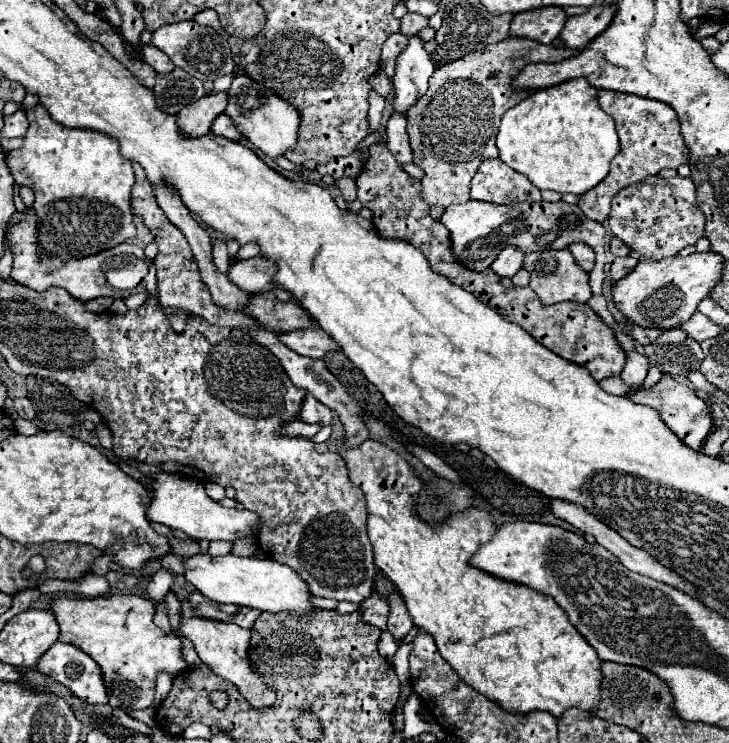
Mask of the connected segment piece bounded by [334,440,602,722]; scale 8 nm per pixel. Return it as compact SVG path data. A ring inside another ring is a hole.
M366 440L354 450L344 448L342 442L334 442L334 450L344 458L350 480L366 496L368 538L374 546L374 564L396 586L414 624L432 634L438 652L448 664L452 664L462 682L472 686L478 694L484 694L494 704L502 706L506 712L528 714L540 710L552 714L558 722L568 708L576 706L584 712L592 712L598 706L602 660L598 658L596 650L568 622L566 612L556 606L550 596L538 594L536 590L520 584L498 580L468 564L474 552L496 532L496 524L486 510L478 506L470 508L462 514L456 514L456 518L448 520L440 526L440 530L436 530L424 524L414 514L422 482L416 478L416 474L400 454L374 440Z

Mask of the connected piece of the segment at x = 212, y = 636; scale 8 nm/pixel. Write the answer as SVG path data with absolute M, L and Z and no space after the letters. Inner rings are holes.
M190 618L190 620L182 620L180 624L182 624L184 636L192 640L200 660L216 676L232 682L240 690L240 694L248 700L250 706L260 710L260 708L268 708L268 706L276 704L276 692L268 684L264 684L260 680L260 676L254 672L254 668L250 666L250 658L248 658L250 630L244 630L230 622L212 622L212 620L204 620L204 618Z

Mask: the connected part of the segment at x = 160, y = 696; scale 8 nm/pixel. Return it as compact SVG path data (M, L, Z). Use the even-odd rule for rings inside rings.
M160 672L160 674L156 676L156 698L154 698L154 704L152 704L154 710L156 710L156 708L160 706L160 702L168 696L168 692L170 692L170 688L172 688L172 680L174 680L174 676L168 674L168 672Z

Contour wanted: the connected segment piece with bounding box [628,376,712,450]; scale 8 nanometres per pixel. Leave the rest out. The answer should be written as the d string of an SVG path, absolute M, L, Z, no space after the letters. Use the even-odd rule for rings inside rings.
M662 376L662 380L654 386L654 388L640 388L632 394L628 394L628 398L636 404L646 404L654 410L658 410L658 414L662 416L664 424L690 448L694 450L700 450L706 436L710 434L712 430L712 416L710 416L710 410L706 406L706 402L702 398L696 396L696 392L692 388L688 388L686 384L680 384L676 380L672 380L670 376Z

